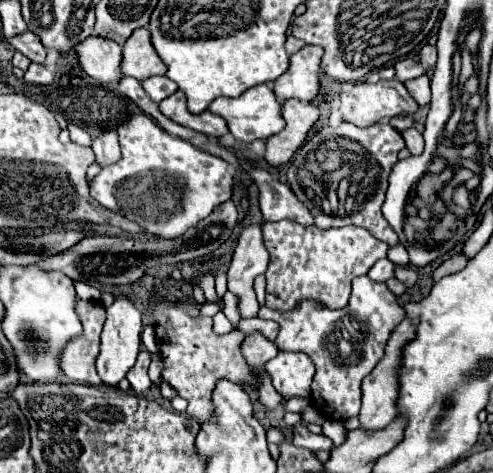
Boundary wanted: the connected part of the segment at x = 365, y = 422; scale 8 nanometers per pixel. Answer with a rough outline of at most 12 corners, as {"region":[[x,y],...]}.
{"region":[[404,318],[384,358],[362,382],[360,428],[380,430],[398,416],[402,348],[418,320]]}

